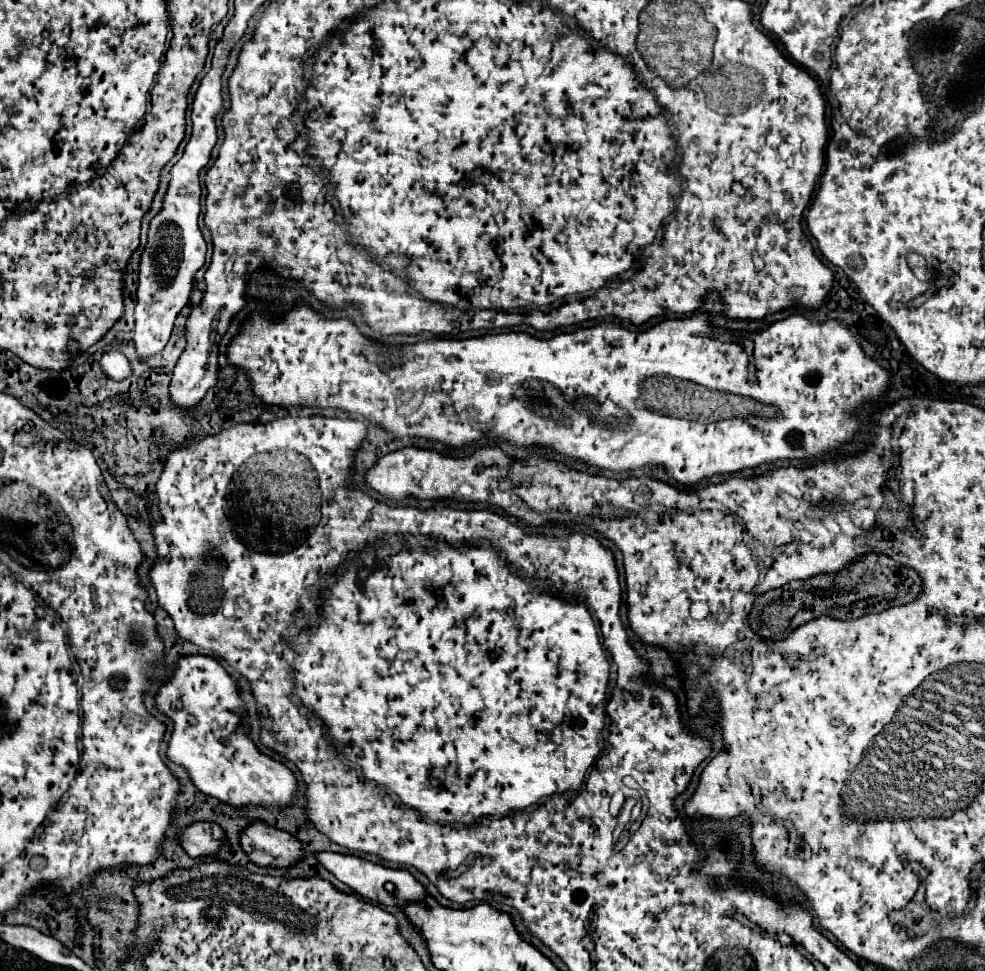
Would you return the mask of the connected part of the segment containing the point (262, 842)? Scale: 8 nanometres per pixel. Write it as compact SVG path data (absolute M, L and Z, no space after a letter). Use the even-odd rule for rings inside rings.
M263 822L241 832L241 846L251 862L263 868L291 868L303 860L303 846L295 836Z

